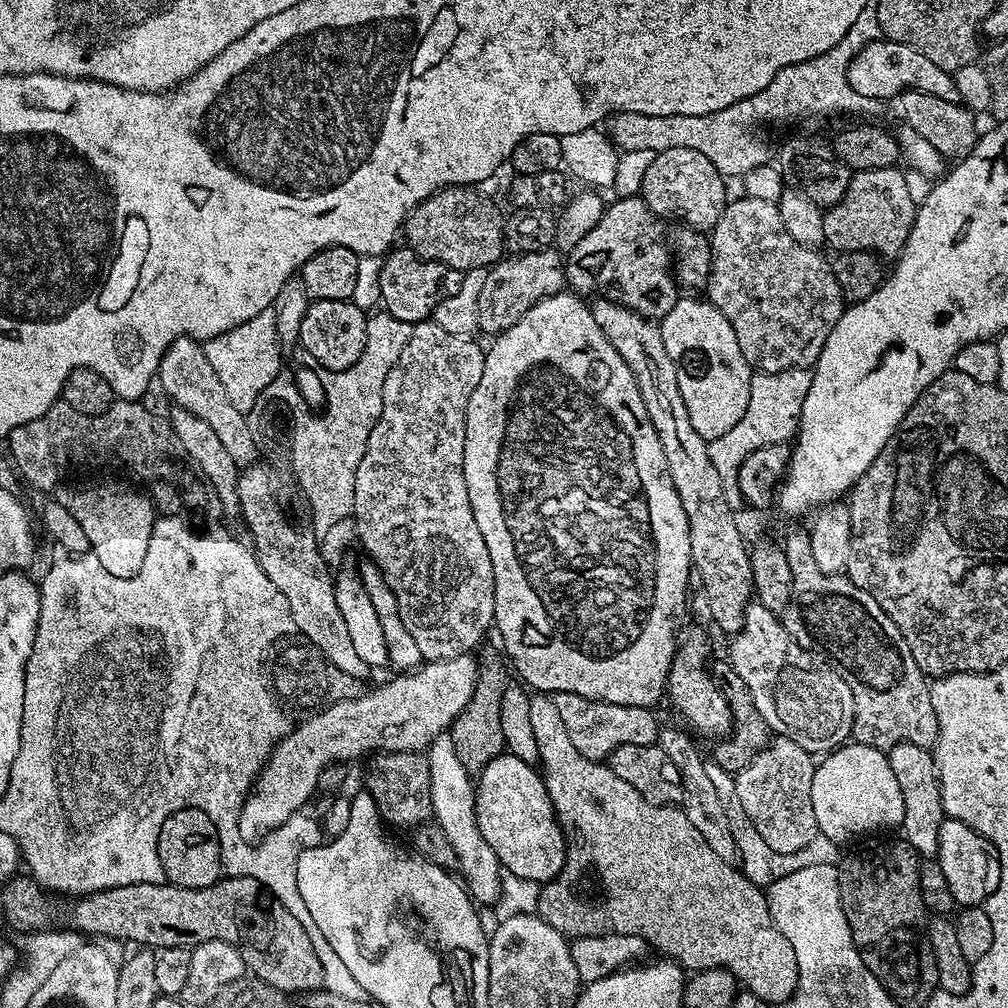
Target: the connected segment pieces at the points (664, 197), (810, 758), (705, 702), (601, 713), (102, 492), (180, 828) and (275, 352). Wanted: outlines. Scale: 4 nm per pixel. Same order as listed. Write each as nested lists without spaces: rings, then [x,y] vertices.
[[[674,146],[674,150],[656,153],[654,162],[650,162],[642,177],[638,195],[654,215],[661,218],[677,216],[681,225],[708,234],[730,202],[728,188],[724,184],[727,184],[726,177],[714,166],[714,162],[710,162],[710,158],[706,158],[706,154],[686,150],[686,146]]]
[[[777,735],[775,738],[769,739],[768,745],[741,772],[735,773],[735,803],[742,806],[746,818],[750,818],[754,830],[758,830],[758,834],[762,834],[762,842],[766,842],[766,846],[770,846],[770,850],[774,850],[778,854],[794,854],[794,850],[802,850],[802,846],[806,846],[806,842],[814,842],[814,838],[818,835],[814,818],[814,802],[810,798],[810,786],[814,786],[816,766],[817,761],[811,753],[798,746],[797,742]]]
[[[694,629],[685,640],[683,637],[679,641],[676,656],[672,659],[672,665],[668,671],[666,696],[667,699],[672,699],[673,706],[680,711],[681,718],[685,720],[683,723],[697,737],[716,736],[712,738],[723,738],[731,732],[730,706],[726,702],[724,693],[720,691],[720,685],[716,683],[713,673],[710,671],[710,664],[708,668],[708,644],[704,641],[702,629]]]
[[[569,692],[555,693],[552,701],[566,726],[570,743],[578,749],[578,754],[586,754],[591,760],[604,762],[614,750],[618,750],[618,746],[646,746],[660,739],[662,724],[656,721],[652,708],[618,706],[614,702],[591,700]]]
[[[88,484],[85,488],[67,488],[61,486],[55,489],[54,500],[61,503],[74,516],[75,521],[81,524],[86,533],[89,549],[95,554],[95,563],[100,564],[108,574],[117,578],[134,578],[149,553],[150,538],[153,534],[154,522],[158,513],[152,506],[151,495],[135,492],[132,488],[123,488],[120,484]]]
[[[197,808],[178,810],[162,822],[162,830],[158,834],[158,858],[162,862],[164,879],[169,884],[177,884],[179,888],[205,888],[216,883],[222,876],[220,859],[220,835]]]
[[[267,308],[262,310],[262,314],[250,318],[250,322],[242,322],[242,326],[226,334],[203,341],[204,353],[210,366],[214,366],[214,374],[218,374],[218,382],[222,382],[230,402],[238,406],[240,412],[251,413],[250,410],[259,402],[260,395],[269,387],[268,392],[277,383],[276,375],[280,372],[282,354],[282,348],[277,343],[278,338],[275,316],[272,309]]]

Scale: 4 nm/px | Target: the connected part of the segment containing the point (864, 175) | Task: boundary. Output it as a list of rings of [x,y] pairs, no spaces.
[[[899,167],[879,168],[878,170],[862,170],[853,172],[846,186],[846,194],[836,204],[831,204],[824,212],[822,230],[824,244],[832,247],[833,253],[841,252],[874,252],[881,258],[895,258],[906,246],[906,238],[910,238],[910,230],[914,226],[917,204],[910,198],[910,189],[906,187],[904,172]]]

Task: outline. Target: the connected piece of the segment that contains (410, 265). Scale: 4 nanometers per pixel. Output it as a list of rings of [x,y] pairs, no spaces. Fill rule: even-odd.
[[[396,246],[383,257],[380,265],[380,304],[383,311],[413,326],[429,319],[432,311],[458,286],[462,286],[463,272],[454,270],[437,260],[424,260],[407,246]]]

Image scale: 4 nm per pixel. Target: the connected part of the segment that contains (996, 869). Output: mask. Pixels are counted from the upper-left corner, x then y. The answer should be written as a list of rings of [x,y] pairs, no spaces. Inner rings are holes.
[[[945,818],[938,830],[938,850],[935,859],[942,866],[946,886],[957,905],[983,905],[998,890],[1000,881],[1000,856],[995,846],[978,830],[966,826],[966,822]]]

